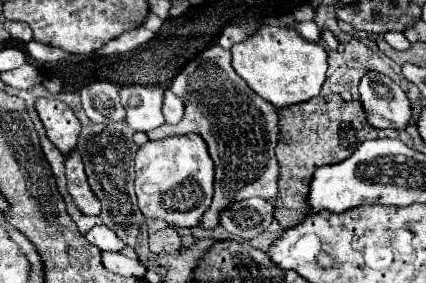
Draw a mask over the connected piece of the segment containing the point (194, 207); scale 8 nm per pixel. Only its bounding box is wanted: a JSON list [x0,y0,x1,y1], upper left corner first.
[135,133,213,227]

